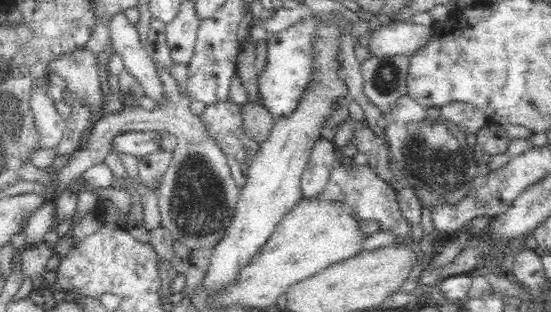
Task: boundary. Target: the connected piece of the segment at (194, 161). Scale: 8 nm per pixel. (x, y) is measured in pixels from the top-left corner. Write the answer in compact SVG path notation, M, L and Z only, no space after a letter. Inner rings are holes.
M153 60L163 86L163 98L157 101L153 111L146 111L141 106L123 107L115 114L107 113L101 121L95 123L87 141L69 159L69 163L57 172L53 182L45 184L45 189L61 191L69 187L73 179L82 177L93 165L103 163L111 151L111 141L115 135L131 131L167 132L177 137L176 149L172 152L172 161L166 169L158 186L158 207L160 225L169 229L174 242L179 242L189 251L209 247L211 250L223 239L231 219L235 215L240 188L230 173L226 156L207 134L200 117L191 112L191 97L183 91L169 70L158 66Z

